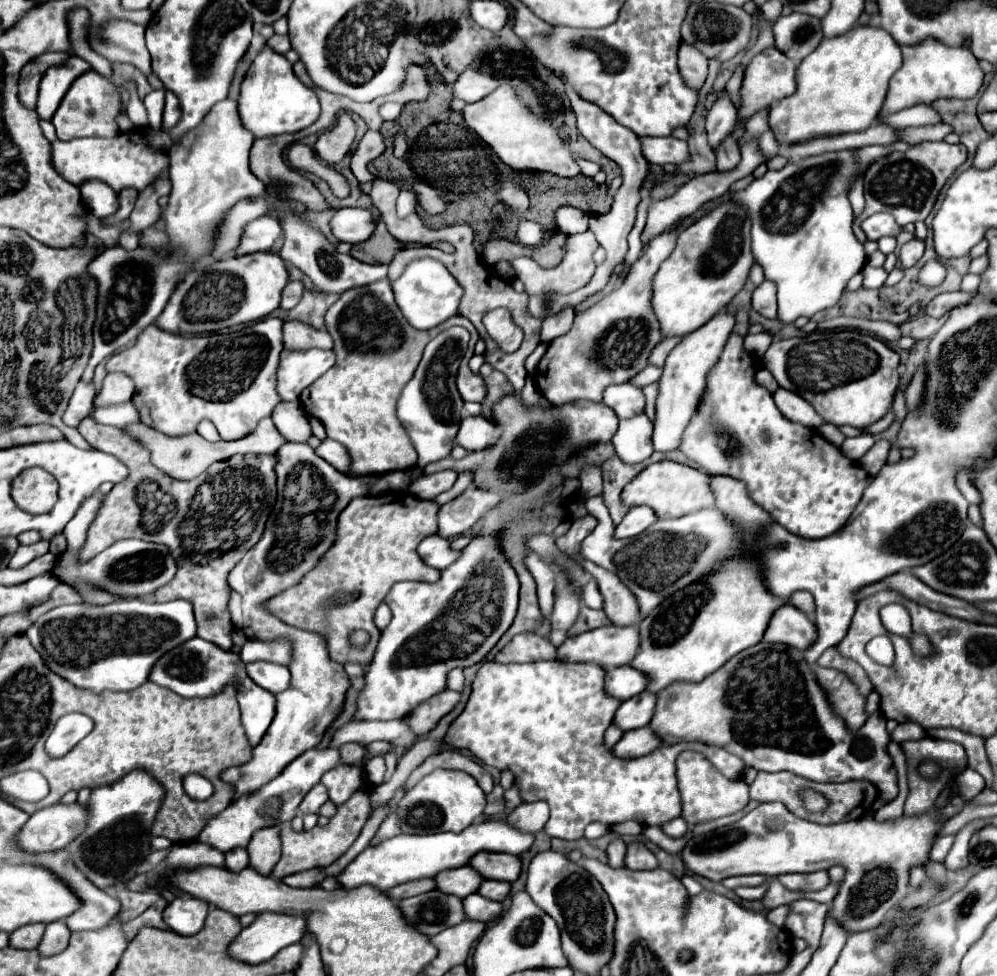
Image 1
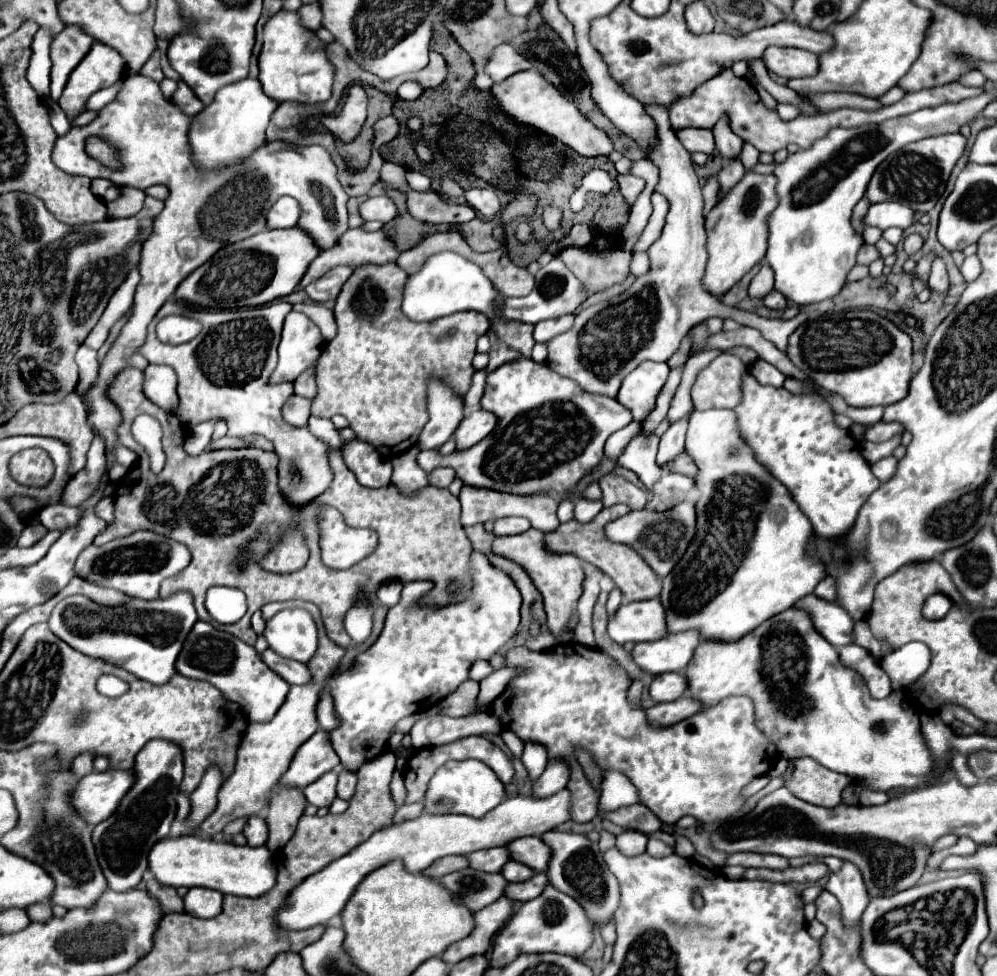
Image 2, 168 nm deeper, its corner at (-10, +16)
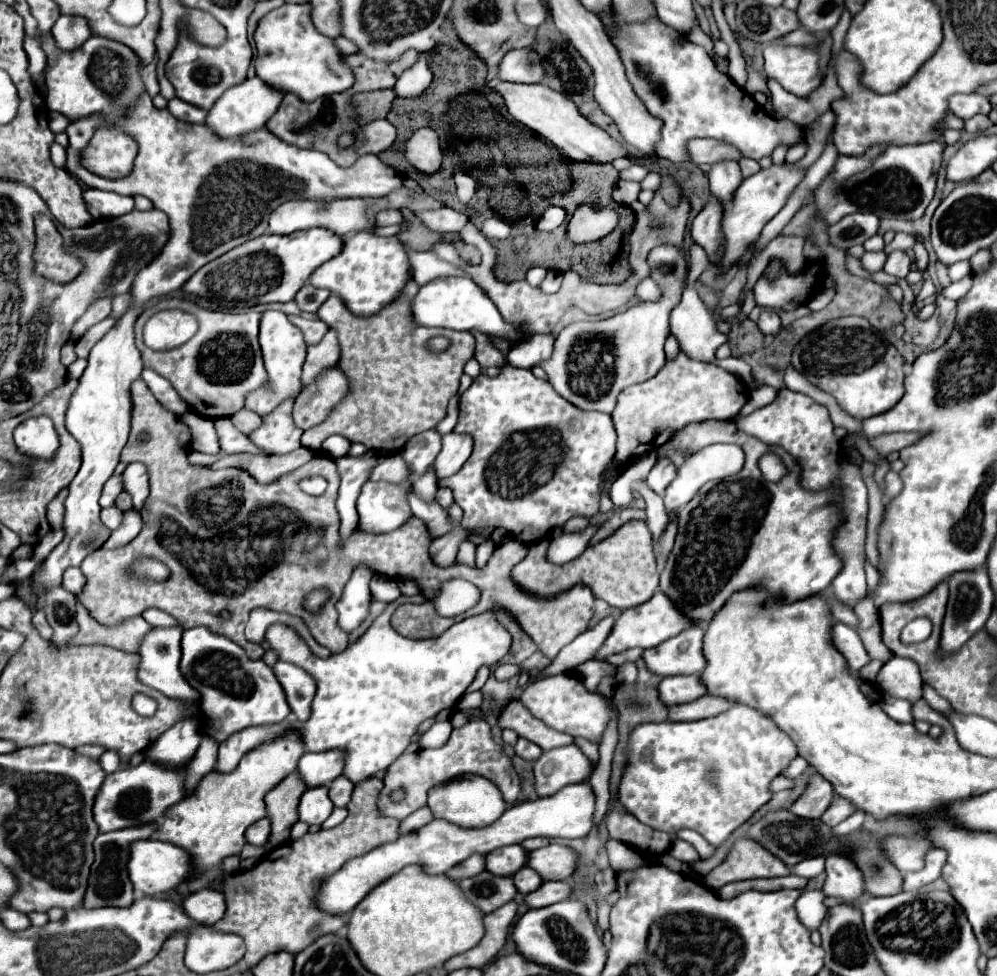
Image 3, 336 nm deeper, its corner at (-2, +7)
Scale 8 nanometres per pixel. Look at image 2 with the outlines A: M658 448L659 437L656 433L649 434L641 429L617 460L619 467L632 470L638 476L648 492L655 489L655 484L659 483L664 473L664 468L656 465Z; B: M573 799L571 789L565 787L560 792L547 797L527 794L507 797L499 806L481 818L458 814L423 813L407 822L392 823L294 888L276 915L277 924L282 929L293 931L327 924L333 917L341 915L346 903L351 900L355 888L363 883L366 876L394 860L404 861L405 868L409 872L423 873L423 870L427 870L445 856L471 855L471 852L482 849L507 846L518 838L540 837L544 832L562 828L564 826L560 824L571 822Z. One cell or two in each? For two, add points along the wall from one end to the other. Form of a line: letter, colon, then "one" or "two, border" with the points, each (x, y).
A: one
B: one

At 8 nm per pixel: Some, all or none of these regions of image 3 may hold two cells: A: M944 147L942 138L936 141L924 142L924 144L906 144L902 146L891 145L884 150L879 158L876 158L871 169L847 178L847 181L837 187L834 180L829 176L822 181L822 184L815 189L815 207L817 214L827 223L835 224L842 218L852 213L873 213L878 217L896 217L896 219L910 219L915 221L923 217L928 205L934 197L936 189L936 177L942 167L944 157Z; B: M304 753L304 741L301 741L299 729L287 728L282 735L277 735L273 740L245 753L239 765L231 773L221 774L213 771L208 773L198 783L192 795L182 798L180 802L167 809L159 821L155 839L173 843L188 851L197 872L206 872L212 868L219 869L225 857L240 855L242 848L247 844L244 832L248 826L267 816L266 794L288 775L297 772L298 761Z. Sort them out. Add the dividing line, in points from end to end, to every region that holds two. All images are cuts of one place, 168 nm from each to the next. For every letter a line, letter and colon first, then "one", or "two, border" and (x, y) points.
A: one
B: one

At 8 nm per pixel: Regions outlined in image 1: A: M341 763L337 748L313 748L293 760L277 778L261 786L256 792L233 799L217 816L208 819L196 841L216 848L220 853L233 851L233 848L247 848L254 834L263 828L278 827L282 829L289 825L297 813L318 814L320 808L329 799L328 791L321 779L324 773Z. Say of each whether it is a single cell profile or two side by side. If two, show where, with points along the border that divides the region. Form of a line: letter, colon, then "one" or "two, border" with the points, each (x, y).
A: two, border (320, 783), (317, 783), (304, 796), (299, 803), (299, 811)

